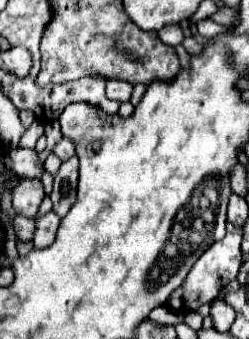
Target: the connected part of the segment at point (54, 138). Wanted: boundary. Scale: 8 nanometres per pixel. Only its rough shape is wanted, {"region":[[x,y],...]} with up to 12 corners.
{"region":[[58,120],[45,125],[46,149],[39,154],[43,164],[61,140]]}

